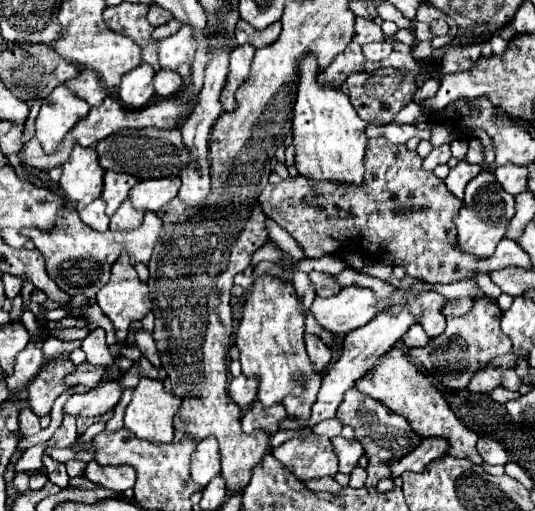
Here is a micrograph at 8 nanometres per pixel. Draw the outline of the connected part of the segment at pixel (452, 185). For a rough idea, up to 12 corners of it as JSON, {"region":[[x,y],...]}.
{"region":[[459,162],[445,184],[463,200],[465,184],[483,168]]}

